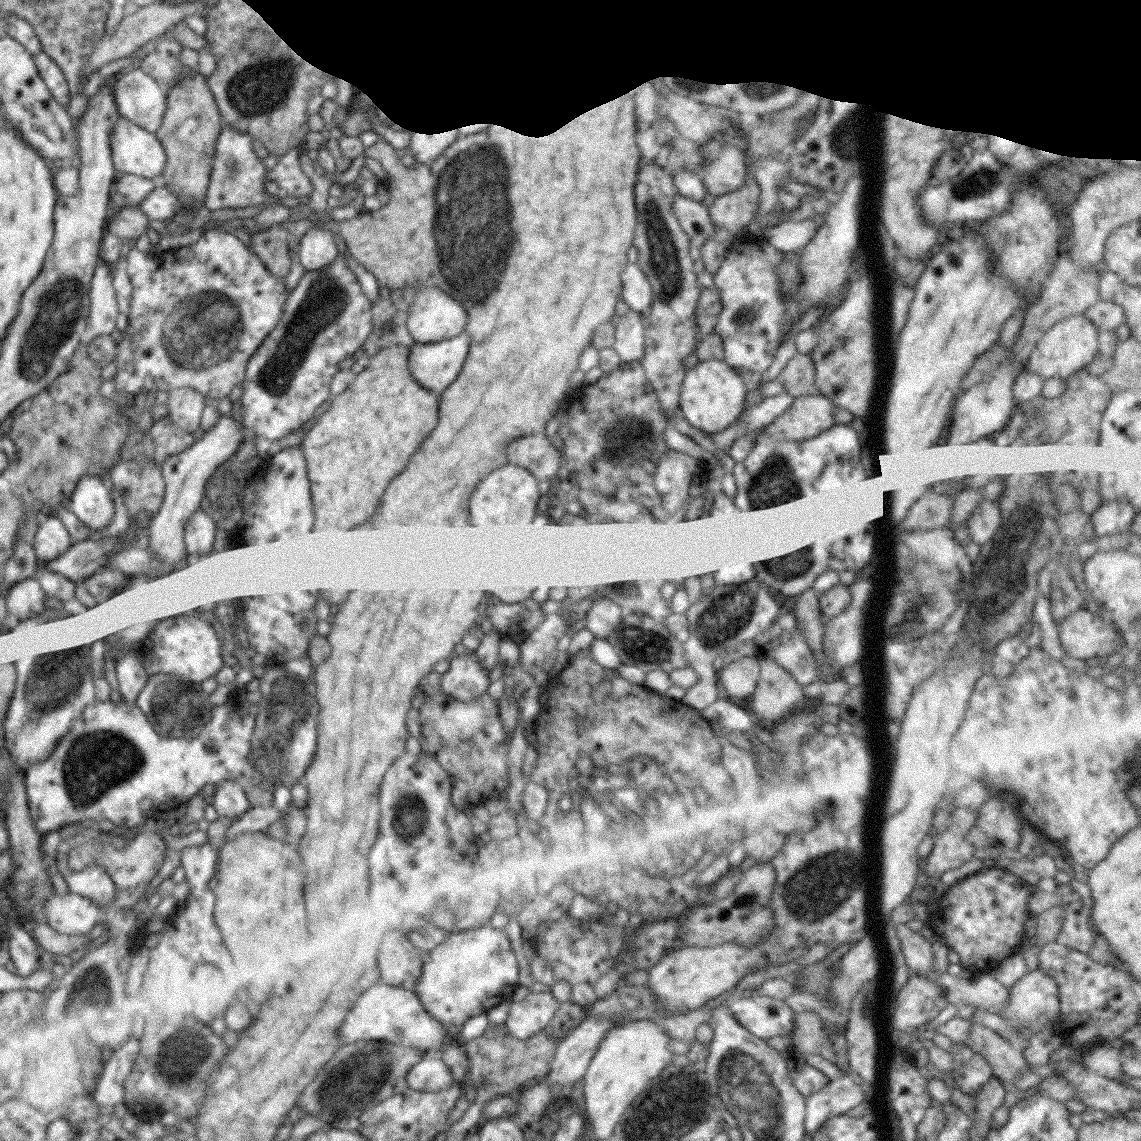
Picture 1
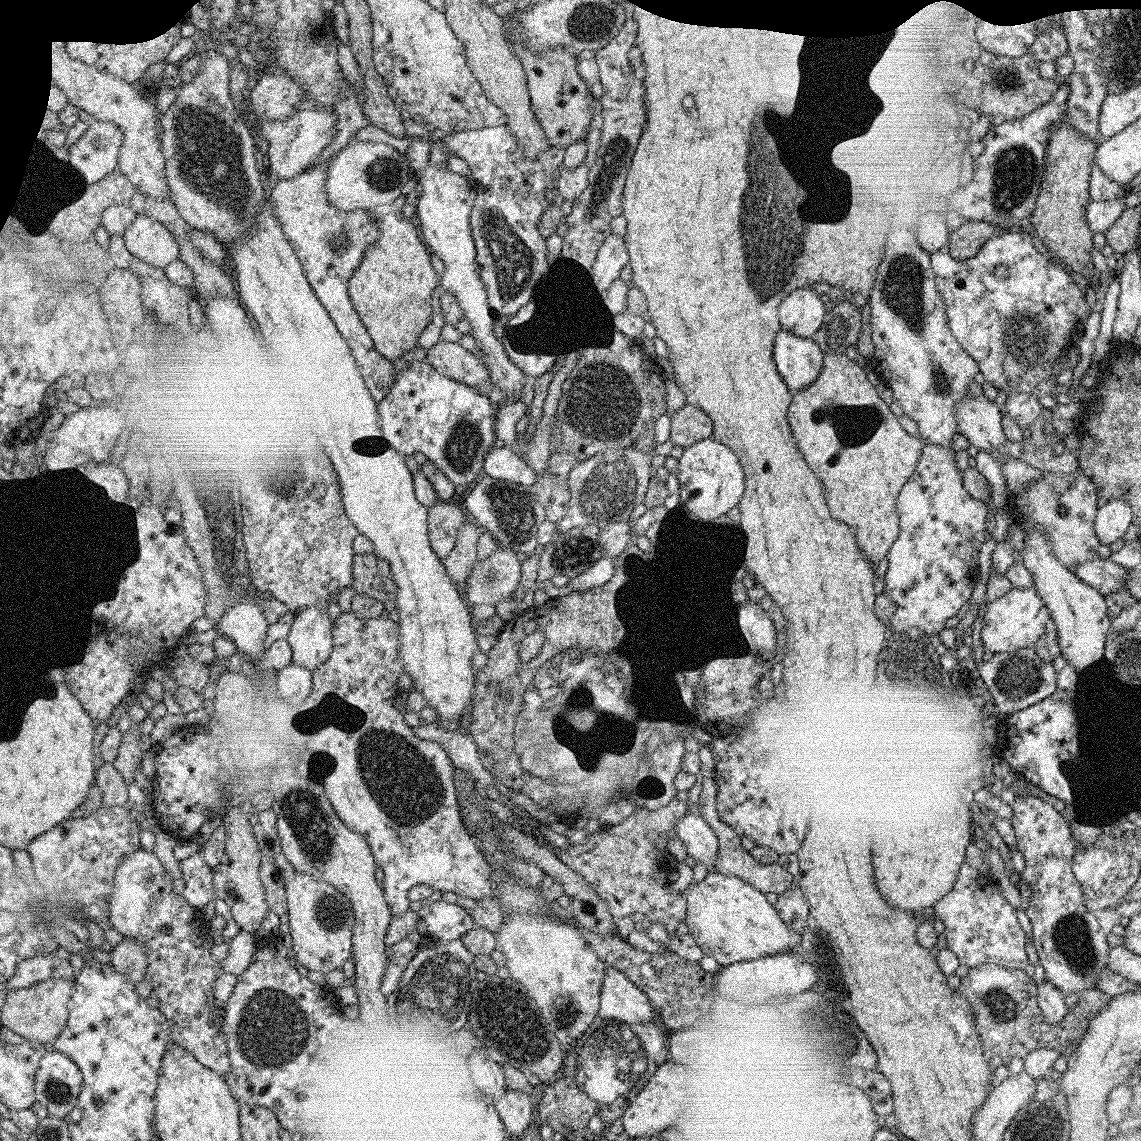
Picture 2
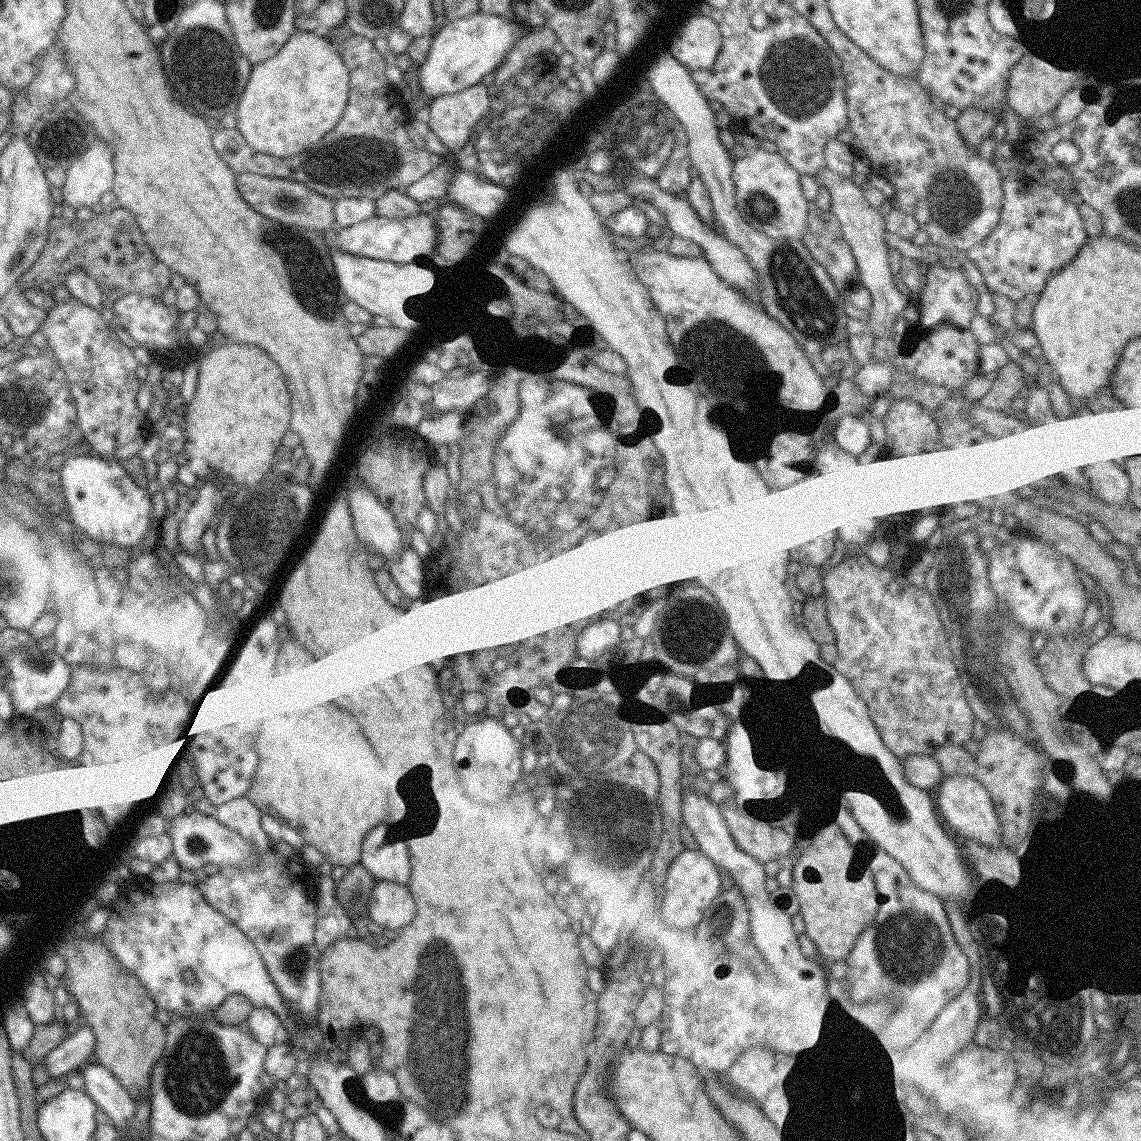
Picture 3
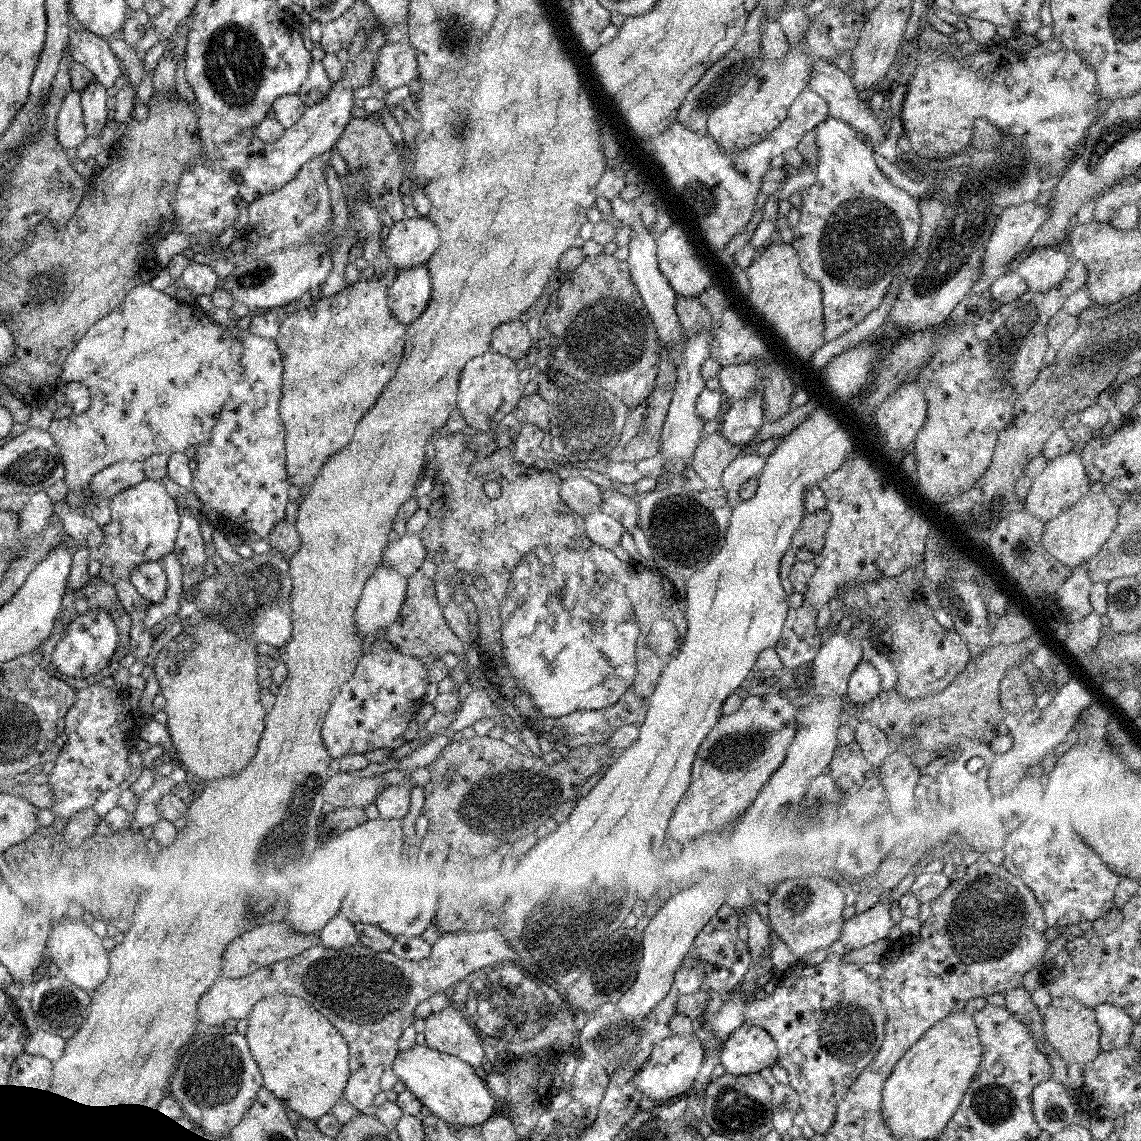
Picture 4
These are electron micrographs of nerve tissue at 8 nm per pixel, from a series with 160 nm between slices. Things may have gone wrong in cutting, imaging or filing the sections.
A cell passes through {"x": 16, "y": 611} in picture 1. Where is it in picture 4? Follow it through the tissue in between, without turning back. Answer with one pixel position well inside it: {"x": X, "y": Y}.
{"x": 2, "y": 530}

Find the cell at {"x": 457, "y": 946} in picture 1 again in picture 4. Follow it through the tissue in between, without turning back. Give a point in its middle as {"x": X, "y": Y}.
{"x": 372, "y": 851}

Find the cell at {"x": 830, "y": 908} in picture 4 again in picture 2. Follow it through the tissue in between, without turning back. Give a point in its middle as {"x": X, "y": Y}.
{"x": 320, "y": 918}

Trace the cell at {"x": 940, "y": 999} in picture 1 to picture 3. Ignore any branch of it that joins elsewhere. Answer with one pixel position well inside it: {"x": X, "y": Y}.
{"x": 861, "y": 224}

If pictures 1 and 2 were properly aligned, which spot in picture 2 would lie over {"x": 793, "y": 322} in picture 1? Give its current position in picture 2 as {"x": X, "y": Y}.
{"x": 466, "y": 260}

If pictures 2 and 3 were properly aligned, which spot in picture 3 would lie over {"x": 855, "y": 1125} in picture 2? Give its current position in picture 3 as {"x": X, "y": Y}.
{"x": 252, "y": 121}

